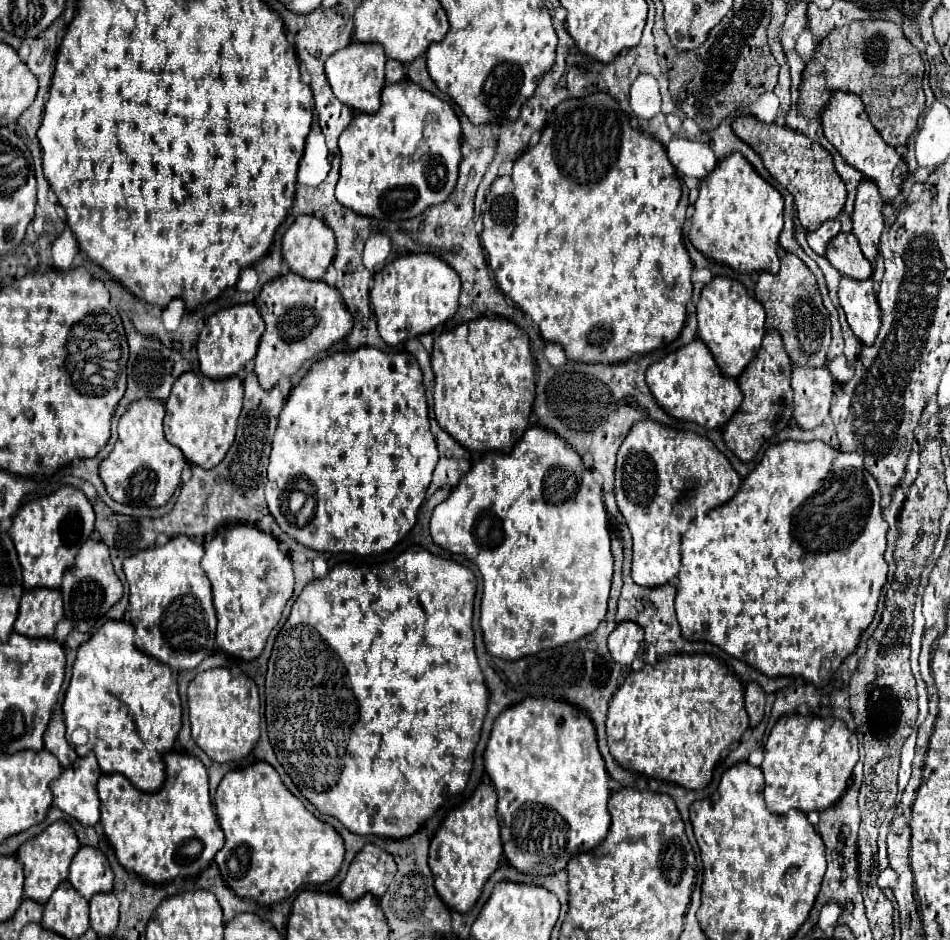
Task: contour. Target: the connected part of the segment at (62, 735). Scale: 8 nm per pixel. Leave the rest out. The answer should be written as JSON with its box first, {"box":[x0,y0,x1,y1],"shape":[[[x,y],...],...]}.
{"box":[44,719,76,767],"shape":[[[52,719],[44,733],[44,747],[58,757],[62,767],[70,767],[76,761],[76,751],[66,741],[66,725],[60,719]]]}

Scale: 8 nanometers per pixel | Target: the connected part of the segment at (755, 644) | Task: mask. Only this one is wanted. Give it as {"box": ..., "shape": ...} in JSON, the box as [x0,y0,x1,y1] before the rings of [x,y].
{"box":[676,441,888,687],"shape":[[[784,441],[784,443],[772,445],[764,453],[762,461],[742,481],[738,493],[728,503],[716,509],[710,509],[710,505],[692,505],[692,507],[694,507],[694,515],[682,531],[682,547],[680,547],[682,567],[678,573],[678,593],[676,593],[676,615],[678,615],[678,623],[680,623],[684,639],[714,643],[722,647],[728,655],[742,661],[746,659],[746,655],[750,655],[752,663],[748,665],[760,669],[762,673],[770,677],[780,677],[780,675],[804,677],[812,681],[816,687],[822,687],[824,681],[818,675],[822,659],[828,657],[832,661],[832,673],[834,673],[840,667],[840,663],[850,653],[854,653],[860,633],[874,619],[880,589],[886,583],[886,575],[888,575],[888,565],[884,561],[888,523],[882,519],[882,513],[880,513],[880,487],[872,479],[872,475],[868,475],[868,471],[864,469],[862,457],[858,453],[836,451],[822,441],[810,441],[810,443]]]}

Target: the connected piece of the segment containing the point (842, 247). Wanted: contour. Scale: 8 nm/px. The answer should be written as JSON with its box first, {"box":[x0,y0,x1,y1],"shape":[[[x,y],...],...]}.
{"box":[826,233,872,281],"shape":[[[838,233],[826,251],[826,259],[844,275],[856,281],[872,277],[872,265],[860,251],[858,239],[854,233]]]}

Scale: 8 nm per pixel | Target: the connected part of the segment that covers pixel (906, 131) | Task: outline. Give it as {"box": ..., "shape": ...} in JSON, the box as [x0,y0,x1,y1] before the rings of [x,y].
{"box":[798,21,926,149],"shape":[[[852,21],[830,31],[804,67],[798,87],[798,113],[808,121],[822,121],[824,107],[836,91],[858,95],[866,107],[872,125],[888,145],[904,149],[916,133],[918,119],[926,109],[922,91],[924,61],[918,49],[908,41],[902,27],[894,21]]]}

